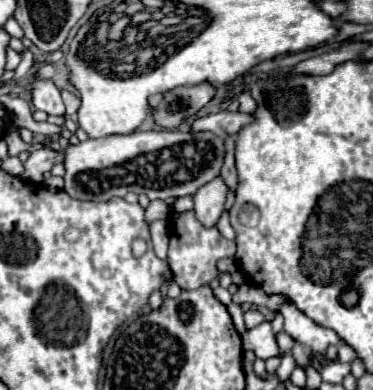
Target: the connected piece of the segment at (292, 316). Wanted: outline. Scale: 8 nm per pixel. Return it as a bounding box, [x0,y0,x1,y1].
[279,303,341,353]

